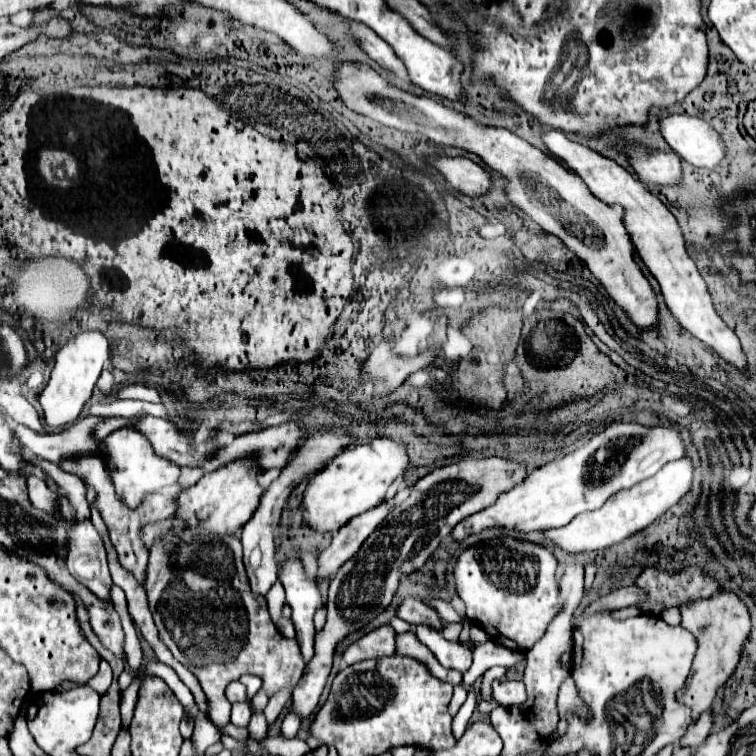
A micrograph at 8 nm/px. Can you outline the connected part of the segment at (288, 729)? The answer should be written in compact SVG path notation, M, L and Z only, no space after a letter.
M295 714L285 716L283 724L281 724L281 738L295 738L299 726L301 726L301 720Z

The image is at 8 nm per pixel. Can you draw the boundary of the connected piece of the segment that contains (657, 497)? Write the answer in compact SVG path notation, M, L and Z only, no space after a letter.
M689 458L669 462L653 478L647 478L647 482L639 482L639 486L613 494L599 510L583 512L567 526L547 530L545 534L553 544L561 546L567 552L593 552L593 550L609 548L633 536L635 532L645 530L657 518L665 516L665 512L675 504L679 504L681 498L689 492L691 482L693 482L693 462Z

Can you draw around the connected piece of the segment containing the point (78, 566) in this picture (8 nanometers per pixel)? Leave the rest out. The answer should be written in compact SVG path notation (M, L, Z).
M75 522L69 532L69 544L67 544L67 568L73 578L77 578L83 586L87 586L95 596L101 600L109 600L109 588L113 584L107 568L107 552L103 546L103 540L95 526L91 522Z

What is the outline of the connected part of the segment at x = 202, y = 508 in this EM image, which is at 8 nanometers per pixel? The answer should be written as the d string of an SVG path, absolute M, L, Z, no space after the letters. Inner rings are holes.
M243 456L225 464L213 472L207 472L195 486L185 490L179 496L179 512L175 516L183 518L191 530L211 532L211 534L233 534L237 532L259 506L265 488L257 482L257 476L263 474L257 456Z

